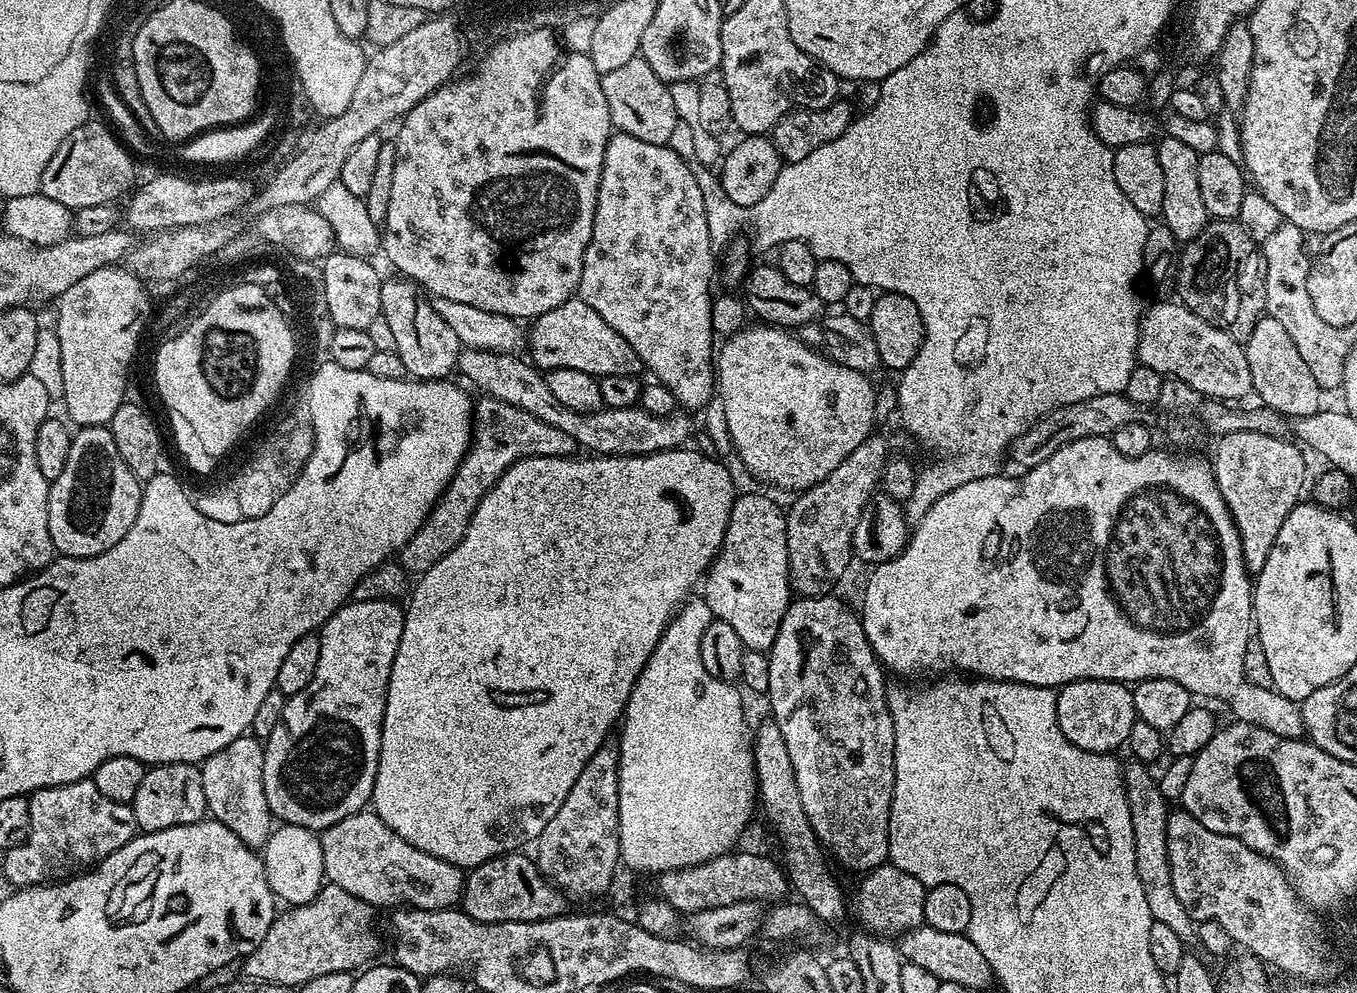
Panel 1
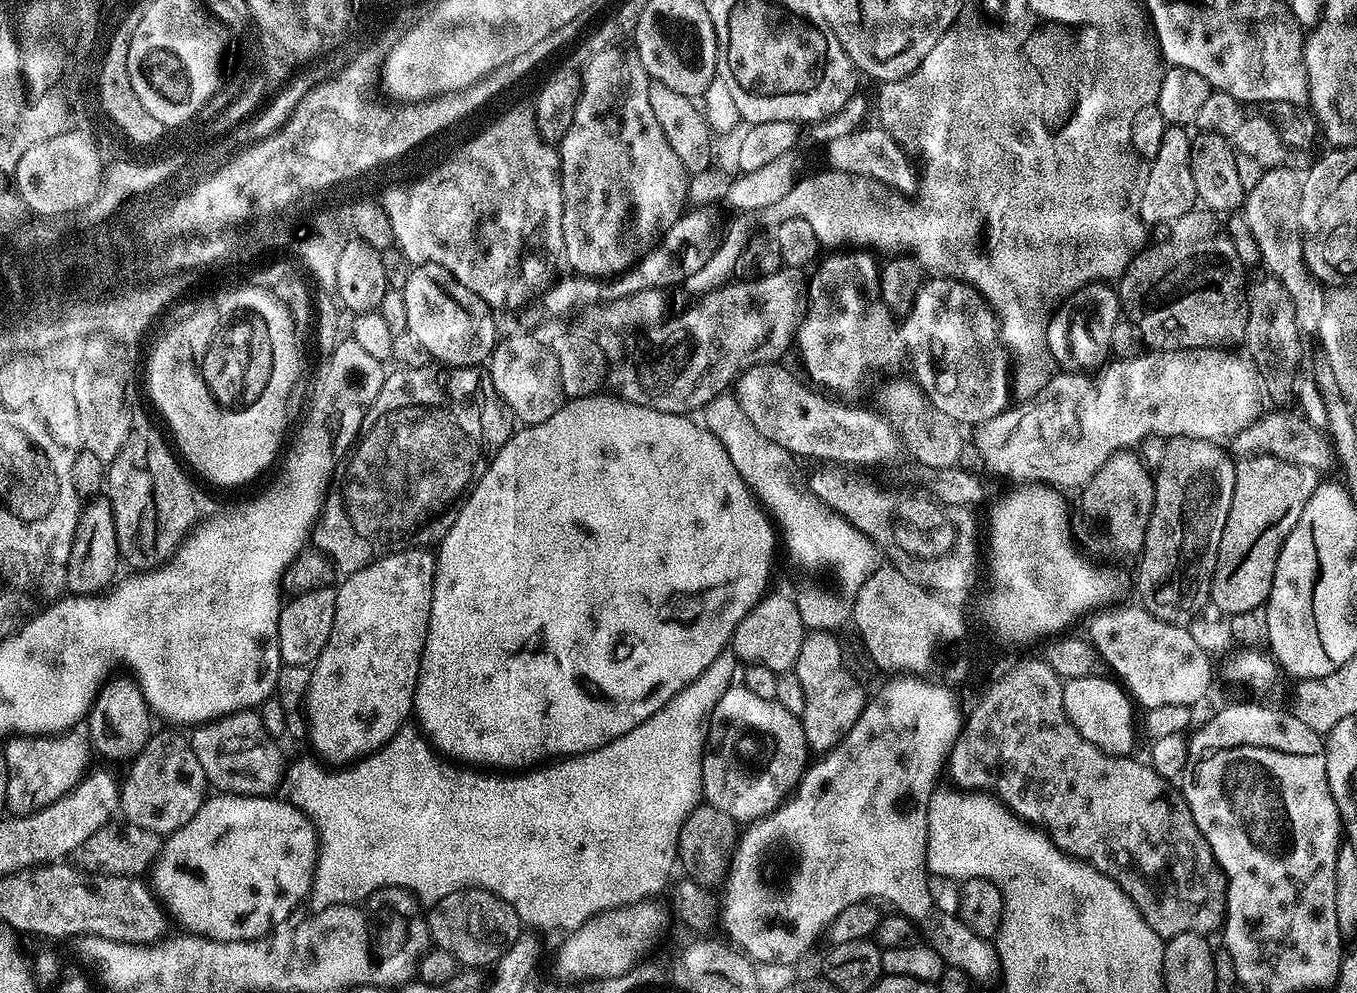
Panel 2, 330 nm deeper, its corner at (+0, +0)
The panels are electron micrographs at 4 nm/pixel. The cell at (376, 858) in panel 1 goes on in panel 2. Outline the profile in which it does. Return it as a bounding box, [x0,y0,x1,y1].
[189,711,286,795]

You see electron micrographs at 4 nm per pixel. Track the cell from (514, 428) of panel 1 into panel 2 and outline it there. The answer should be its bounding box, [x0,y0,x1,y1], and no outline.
[310,366,514,574]

